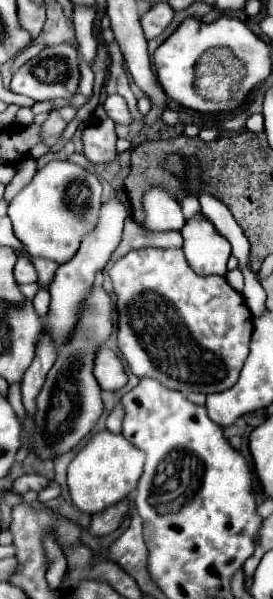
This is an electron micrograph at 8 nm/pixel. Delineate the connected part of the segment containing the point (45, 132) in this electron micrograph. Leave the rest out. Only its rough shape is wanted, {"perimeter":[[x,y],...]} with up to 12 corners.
{"perimeter":[[57,110],[41,124],[41,144],[53,146],[65,122]]}

